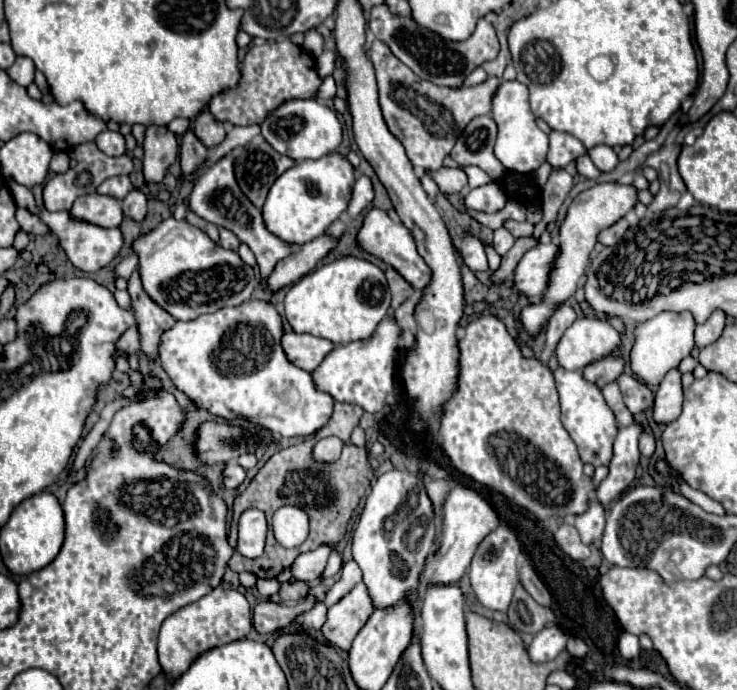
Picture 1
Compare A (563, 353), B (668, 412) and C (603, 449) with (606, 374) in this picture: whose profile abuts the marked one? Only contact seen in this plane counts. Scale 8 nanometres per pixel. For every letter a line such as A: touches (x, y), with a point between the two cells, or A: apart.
A: touches (597, 360)
B: apart
C: touches (590, 380)

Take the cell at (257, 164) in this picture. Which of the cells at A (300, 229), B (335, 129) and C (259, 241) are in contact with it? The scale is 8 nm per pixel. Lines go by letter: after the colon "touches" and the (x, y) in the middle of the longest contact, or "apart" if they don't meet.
A: touches (273, 183)
B: touches (280, 152)
C: touches (239, 185)

